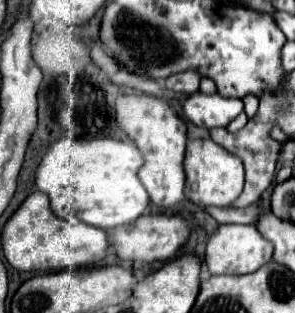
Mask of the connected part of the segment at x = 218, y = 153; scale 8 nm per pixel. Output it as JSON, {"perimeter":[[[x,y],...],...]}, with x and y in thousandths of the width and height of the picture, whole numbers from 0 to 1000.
{"perimeter":[[[715,441],[641,447],[620,530],[627,530],[627,562],[634,562],[634,588],[627,588],[634,639],[647,639],[661,658],[769,665],[824,607],[824,524],[817,524],[817,511],[797,492],[749,473],[742,460],[729,460]]]}

